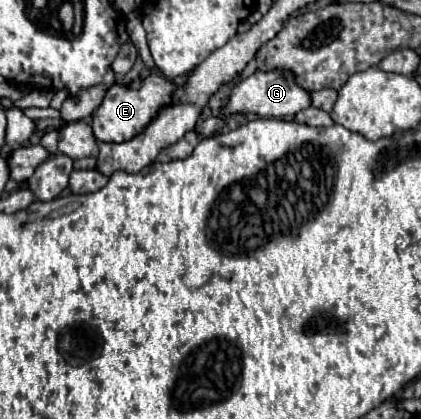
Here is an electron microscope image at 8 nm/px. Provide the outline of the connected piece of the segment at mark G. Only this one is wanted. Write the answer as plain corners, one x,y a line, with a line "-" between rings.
271,69
271,71
255,71
251,77
239,81
231,93
227,107
223,109
225,115
231,113
255,113
259,117
293,117
301,109
311,105
311,95
303,87
297,85
291,71

